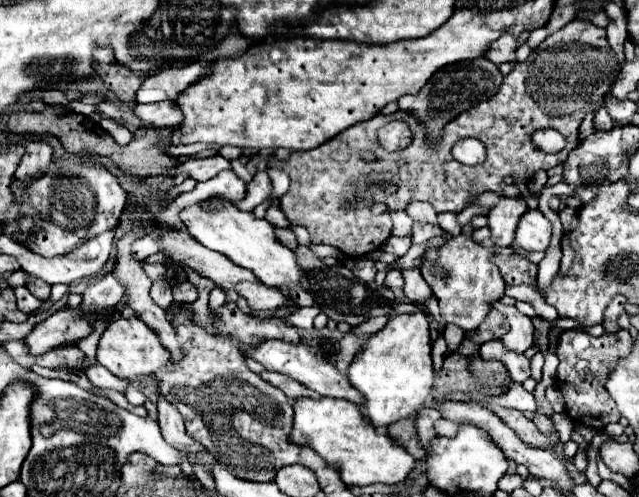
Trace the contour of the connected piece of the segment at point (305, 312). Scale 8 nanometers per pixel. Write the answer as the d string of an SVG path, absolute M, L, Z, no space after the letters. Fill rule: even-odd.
M302 307L298 309L296 313L292 313L290 317L282 318L283 321L288 321L290 325L298 327L298 329L304 329L304 331L310 331L312 329L312 321L314 317L320 313L318 307Z

